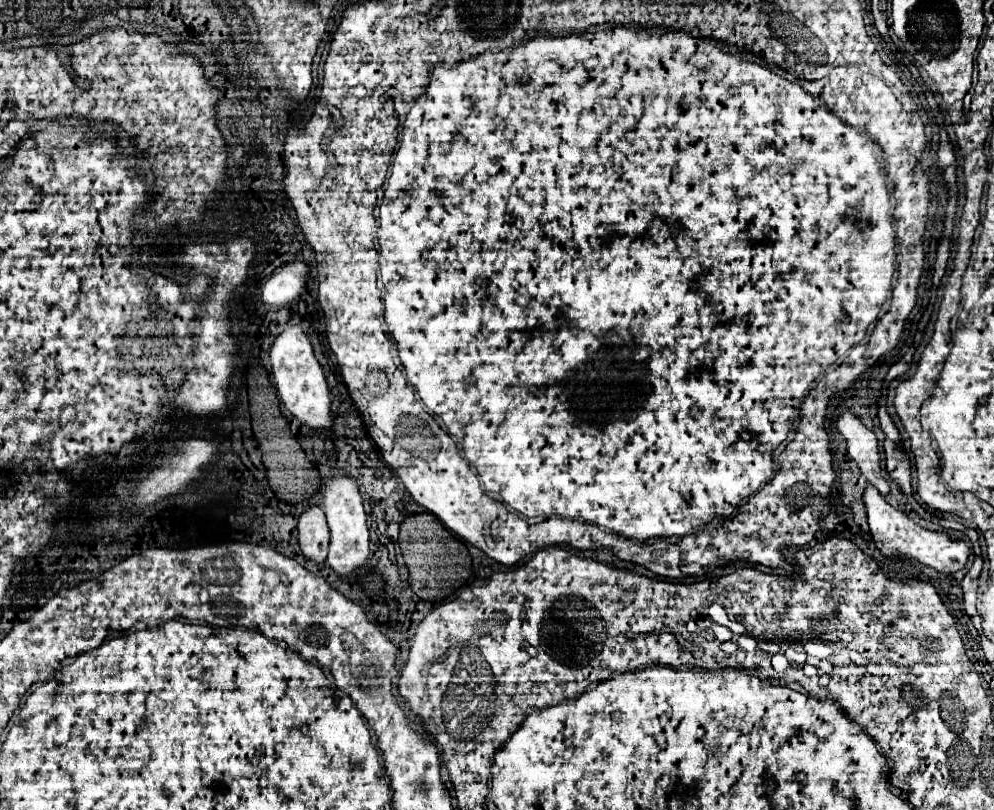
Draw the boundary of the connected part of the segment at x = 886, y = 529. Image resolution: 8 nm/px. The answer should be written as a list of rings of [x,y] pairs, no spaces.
[[[867,486],[863,498],[865,498],[865,506],[867,506],[867,518],[869,518],[869,528],[871,528],[873,540],[885,558],[889,558],[889,560],[901,558],[901,556],[913,558],[913,560],[919,560],[921,564],[929,566],[929,568],[935,568],[943,576],[951,576],[967,564],[969,546],[965,542],[955,542],[945,534],[929,532],[929,530],[917,526],[903,512],[889,506],[885,502],[885,496],[881,496],[873,486]]]

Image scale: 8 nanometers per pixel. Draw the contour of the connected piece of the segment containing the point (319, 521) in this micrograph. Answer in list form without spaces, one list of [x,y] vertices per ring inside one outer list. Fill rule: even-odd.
[[[319,506],[307,508],[299,518],[299,546],[307,560],[313,560],[315,564],[323,564],[327,558],[327,546],[329,546],[329,528],[325,514]]]

